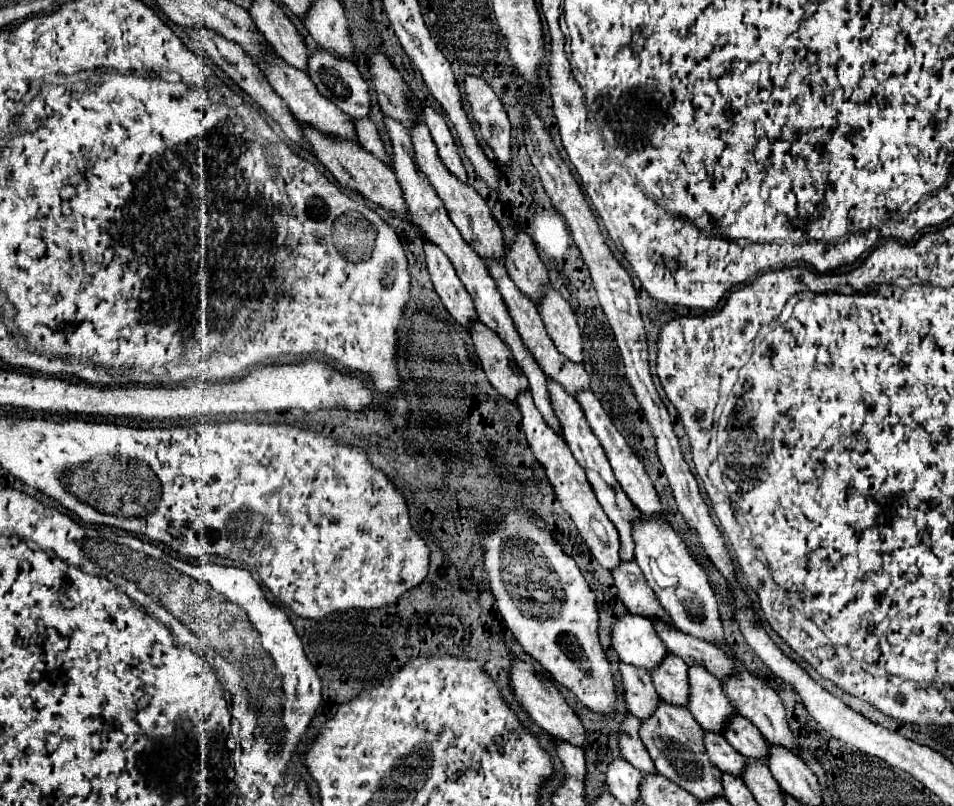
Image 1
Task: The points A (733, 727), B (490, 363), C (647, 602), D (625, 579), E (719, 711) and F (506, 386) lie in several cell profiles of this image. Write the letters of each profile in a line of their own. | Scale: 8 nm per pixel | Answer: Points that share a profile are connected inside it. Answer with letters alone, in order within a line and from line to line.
A
B F
C D
E

